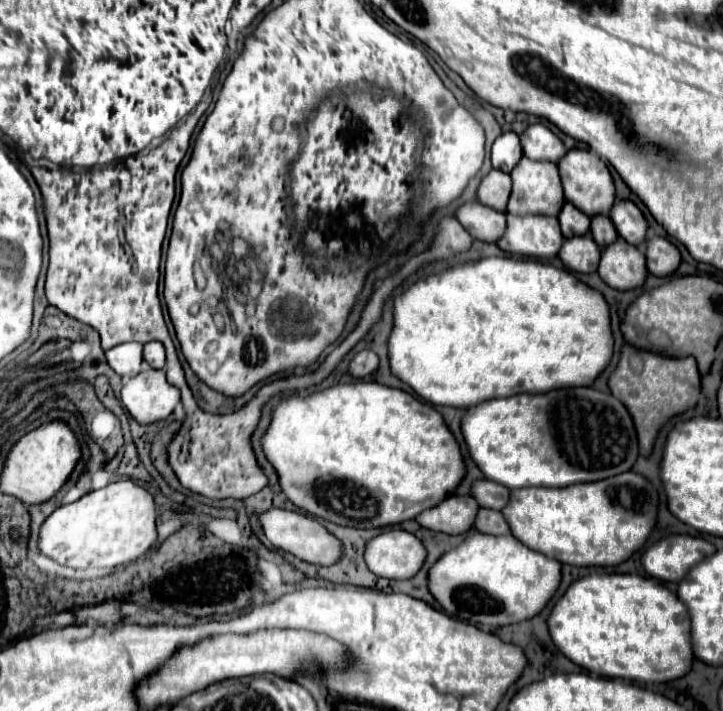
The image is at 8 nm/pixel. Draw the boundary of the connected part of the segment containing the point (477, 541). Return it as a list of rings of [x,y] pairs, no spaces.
[[[473,532],[429,572],[429,590],[455,620],[479,626],[507,626],[537,616],[561,584],[561,562],[533,552],[513,536]]]

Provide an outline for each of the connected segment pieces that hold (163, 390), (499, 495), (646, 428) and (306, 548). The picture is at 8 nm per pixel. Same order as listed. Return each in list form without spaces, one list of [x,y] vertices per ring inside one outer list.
[[[143,368],[141,374],[125,380],[121,402],[139,424],[153,424],[167,420],[181,402],[179,390],[171,386],[163,370]]]
[[[479,480],[473,486],[473,496],[483,508],[493,508],[493,510],[503,510],[509,504],[511,490],[505,488],[503,484],[491,482],[491,480]]]
[[[629,344],[621,350],[621,360],[617,370],[609,378],[609,388],[615,398],[625,402],[627,410],[633,414],[633,422],[639,434],[639,450],[649,456],[655,446],[655,438],[665,422],[673,416],[691,410],[701,398],[701,374],[693,356],[683,360],[671,360],[657,354],[641,352]]]
[[[267,510],[261,514],[261,524],[263,530],[267,534],[267,538],[271,540],[271,544],[275,544],[277,548],[291,552],[293,556],[317,564],[317,566],[331,566],[333,562],[339,562],[343,558],[343,544],[339,538],[335,538],[327,528],[323,528],[315,518],[299,514],[299,512],[289,512],[289,510]]]

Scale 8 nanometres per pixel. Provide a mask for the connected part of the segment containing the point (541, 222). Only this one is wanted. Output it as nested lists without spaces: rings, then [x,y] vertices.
[[[509,216],[509,228],[497,246],[509,254],[553,258],[563,246],[559,220],[551,216]]]

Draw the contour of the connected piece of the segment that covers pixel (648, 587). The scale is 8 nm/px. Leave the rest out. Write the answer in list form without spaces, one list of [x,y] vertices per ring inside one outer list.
[[[591,574],[577,580],[555,604],[549,632],[569,660],[605,678],[669,682],[683,678],[695,658],[685,604],[655,578],[639,574]]]

